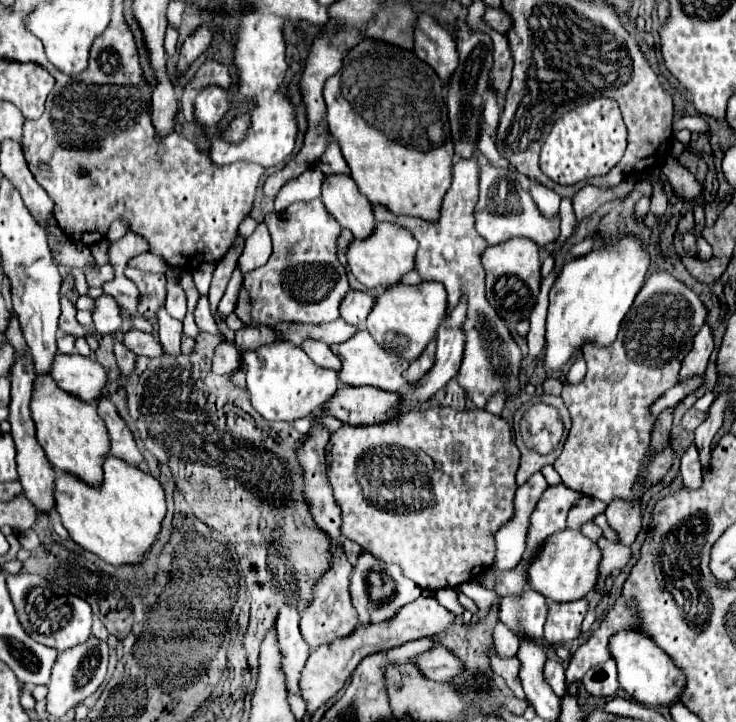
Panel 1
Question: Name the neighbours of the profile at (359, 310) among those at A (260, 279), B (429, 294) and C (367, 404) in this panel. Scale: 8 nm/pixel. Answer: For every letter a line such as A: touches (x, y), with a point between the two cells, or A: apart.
A: touches (341, 302)
B: touches (369, 312)
C: apart

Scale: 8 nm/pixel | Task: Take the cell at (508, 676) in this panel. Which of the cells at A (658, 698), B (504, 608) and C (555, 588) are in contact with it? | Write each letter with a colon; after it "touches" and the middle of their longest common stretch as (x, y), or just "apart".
A: apart
B: apart
C: apart

